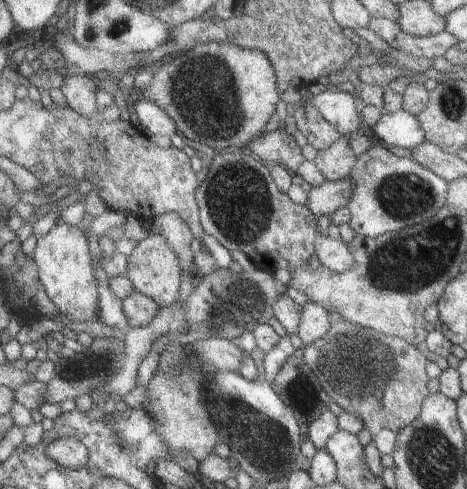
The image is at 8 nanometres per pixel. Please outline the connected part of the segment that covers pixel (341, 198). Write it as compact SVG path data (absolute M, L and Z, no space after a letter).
M352 175L339 181L325 180L322 185L312 188L305 205L318 218L321 215L330 216L348 205L353 189Z

